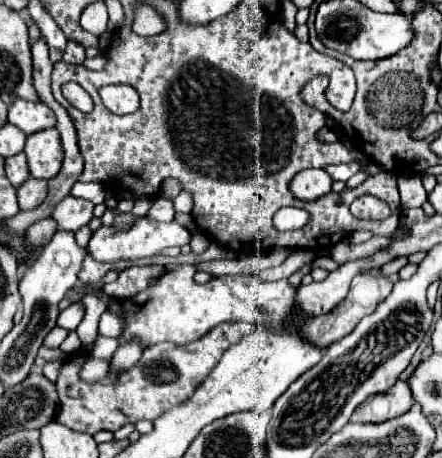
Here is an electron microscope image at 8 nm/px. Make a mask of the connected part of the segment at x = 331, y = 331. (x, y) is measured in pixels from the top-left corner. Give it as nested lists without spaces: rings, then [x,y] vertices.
[[[372,275],[354,277],[350,293],[346,295],[346,299],[334,311],[330,311],[330,315],[324,315],[322,319],[312,319],[310,323],[304,323],[302,325],[302,335],[306,335],[306,339],[314,339],[314,343],[322,343],[322,347],[332,345],[334,341],[352,333],[354,327],[358,325],[358,321],[362,317],[370,315],[378,307],[378,303],[390,295],[392,285],[394,283],[390,279],[384,279],[384,277],[372,277]]]

